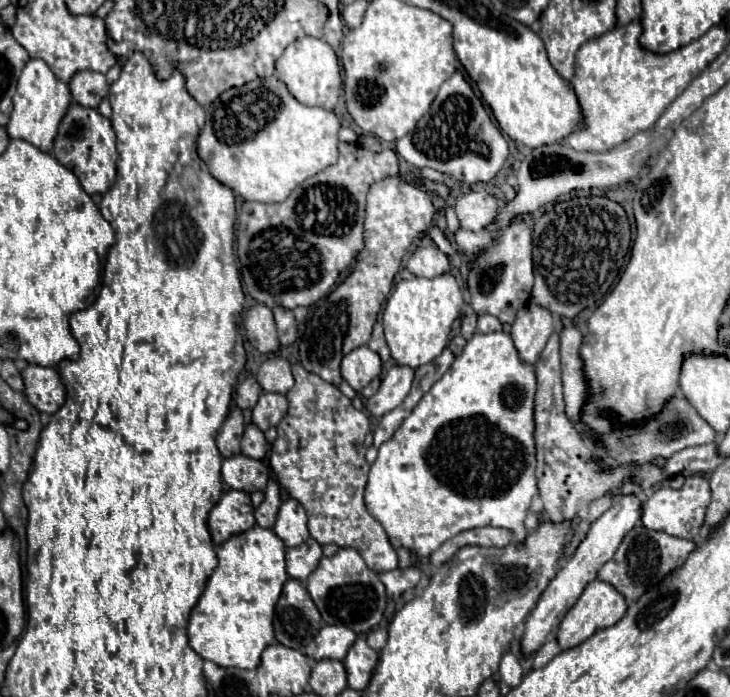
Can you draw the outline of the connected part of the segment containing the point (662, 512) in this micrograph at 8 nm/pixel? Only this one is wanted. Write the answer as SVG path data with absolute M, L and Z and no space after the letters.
M688 476L684 486L680 490L674 490L670 486L658 488L652 496L646 498L642 506L642 524L650 530L662 530L676 538L696 540L704 526L704 514L710 504L710 486L704 476Z

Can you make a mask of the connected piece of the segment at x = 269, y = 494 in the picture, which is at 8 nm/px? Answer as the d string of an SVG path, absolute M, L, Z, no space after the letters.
M270 480L268 486L266 486L264 502L254 510L256 524L262 526L262 528L272 528L272 524L276 520L278 506L280 506L280 486L274 480Z

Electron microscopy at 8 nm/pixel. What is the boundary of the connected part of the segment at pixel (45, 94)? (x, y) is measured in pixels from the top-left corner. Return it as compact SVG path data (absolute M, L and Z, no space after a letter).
M30 58L22 70L22 76L18 80L18 88L16 88L16 94L12 100L14 100L14 112L10 116L10 122L6 124L8 136L22 138L22 140L34 144L36 148L48 152L52 148L52 142L54 142L54 136L58 130L58 122L62 120L62 116L66 114L66 110L70 106L68 84L58 80L44 60Z

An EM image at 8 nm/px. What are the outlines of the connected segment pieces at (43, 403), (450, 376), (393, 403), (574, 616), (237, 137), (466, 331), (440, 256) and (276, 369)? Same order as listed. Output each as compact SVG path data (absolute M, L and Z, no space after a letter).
M28 364L22 370L22 380L24 380L24 396L36 410L54 414L64 404L66 390L56 368Z
M492 332L492 334L474 334L460 356L456 356L456 360L452 362L452 366L448 368L448 372L422 396L422 400L418 402L418 406L412 410L412 414L402 422L402 426L396 430L396 434L384 442L378 448L378 458L370 468L368 474L368 484L366 484L366 506L368 512L384 526L388 540L394 548L408 548L412 550L416 556L430 556L434 550L440 548L442 542L454 538L458 532L470 530L470 528L480 528L480 526L500 526L500 528L508 528L514 534L514 542L522 544L526 540L526 530L524 530L524 522L532 504L534 494L538 494L536 488L536 450L534 450L534 392L536 392L536 374L534 374L534 366L526 364L518 358L516 348L512 344L510 334L504 332Z
M398 364L392 366L386 372L386 376L382 378L380 390L366 400L366 410L374 418L380 418L386 412L398 408L402 404L402 400L406 398L406 394L410 392L412 378L414 378L414 370L412 368L398 366Z
M598 578L592 580L584 588L582 596L578 598L578 602L568 610L568 614L564 616L564 620L560 624L560 630L558 630L558 644L560 644L560 648L562 650L574 648L574 646L582 644L584 640L588 640L594 632L614 626L626 614L626 608L628 608L626 598L612 584L606 584L606 582L598 580Z
M270 76L240 88L230 88L206 108L206 124L198 136L198 156L206 162L210 174L218 182L226 184L240 198L274 204L284 202L298 184L336 162L338 128L340 120L334 112L300 104L276 76Z
M468 312L468 314L464 314L462 316L462 330L460 330L460 334L468 340L472 334L474 334L474 330L476 330L476 314L474 312Z
M436 246L420 248L416 254L410 256L406 268L414 276L422 276L422 278L436 278L436 276L452 270L448 256L444 252L440 252Z
M272 356L268 358L260 370L258 370L258 382L266 392L280 392L286 394L294 386L294 376L292 376L292 366L286 358L282 356Z

